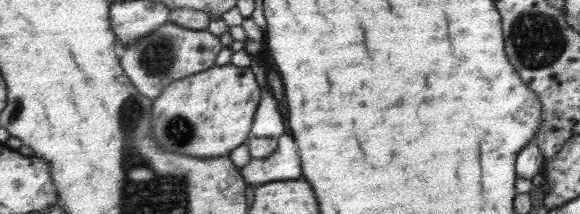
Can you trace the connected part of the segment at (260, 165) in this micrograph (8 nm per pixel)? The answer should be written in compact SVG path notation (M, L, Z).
M285 132L279 136L277 148L271 155L251 159L249 164L241 167L243 178L249 184L265 184L267 182L290 181L301 178L299 154L295 148L295 140Z

